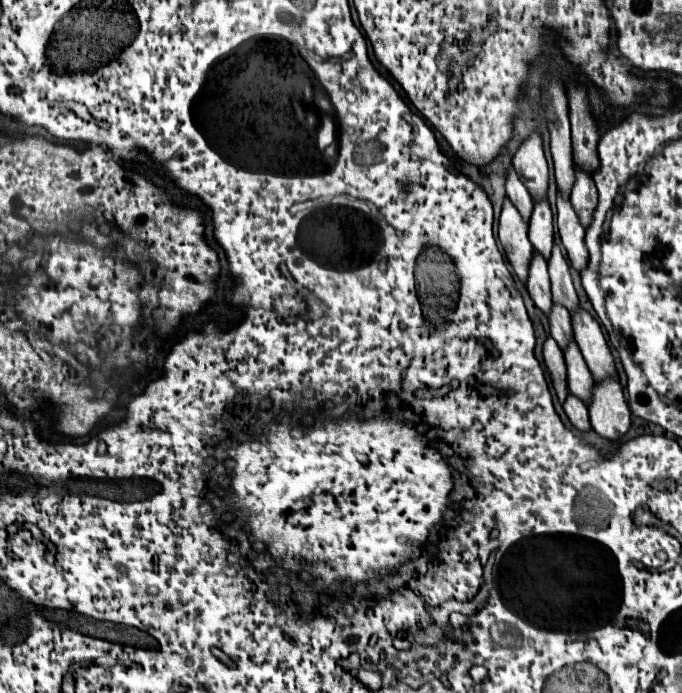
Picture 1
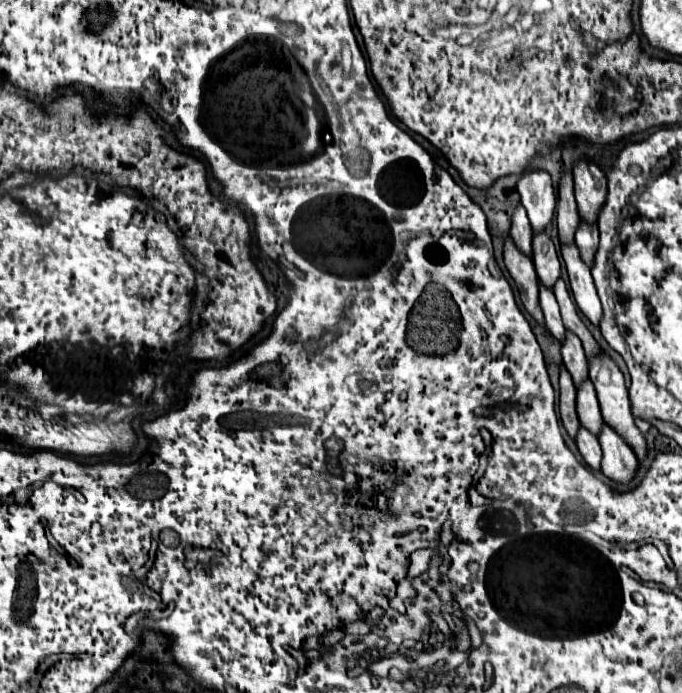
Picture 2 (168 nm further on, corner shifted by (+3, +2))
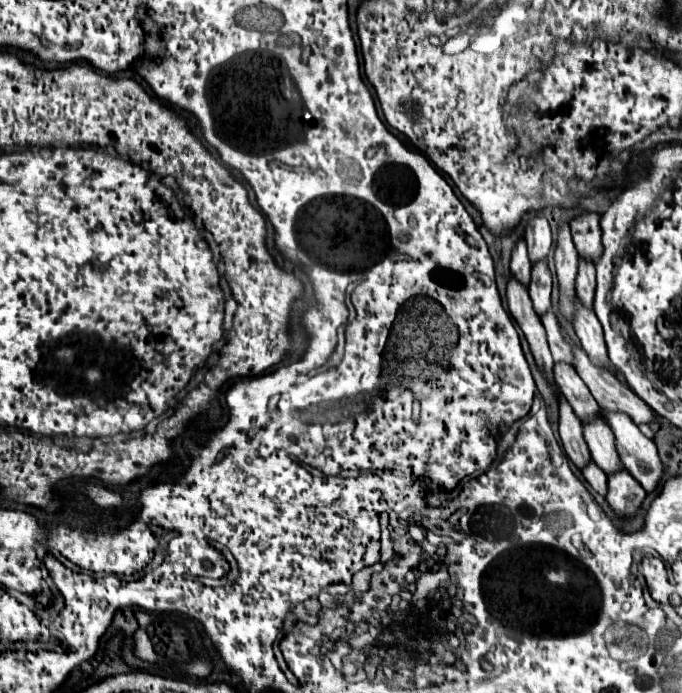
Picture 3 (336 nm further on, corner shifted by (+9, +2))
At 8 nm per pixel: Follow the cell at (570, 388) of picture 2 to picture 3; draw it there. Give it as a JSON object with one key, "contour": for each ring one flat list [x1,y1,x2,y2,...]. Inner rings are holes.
{"contour":[[560,396,560,438,568,458,582,470,582,466,592,462,588,444,582,434,582,422,578,422,570,404]]}

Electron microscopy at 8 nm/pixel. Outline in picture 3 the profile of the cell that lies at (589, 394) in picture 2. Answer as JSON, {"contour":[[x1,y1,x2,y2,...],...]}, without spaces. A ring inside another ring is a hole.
{"contour":[[596,418,594,422,590,422,590,426,584,424,584,438,588,442,592,460,598,464,598,468,602,468,608,476,616,474,620,470,624,470,622,460,616,452,616,442,614,442,614,434,612,430,600,420]]}

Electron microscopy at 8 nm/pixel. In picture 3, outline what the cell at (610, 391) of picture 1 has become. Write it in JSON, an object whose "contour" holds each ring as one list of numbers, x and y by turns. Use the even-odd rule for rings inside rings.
{"contour":[[618,472,608,478,608,504,610,508,624,520,630,520,638,514,642,502,646,498,646,492,642,486,626,472]]}

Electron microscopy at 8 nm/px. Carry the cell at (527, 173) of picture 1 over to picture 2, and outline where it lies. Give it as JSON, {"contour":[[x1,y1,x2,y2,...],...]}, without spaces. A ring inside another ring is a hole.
{"contour":[[540,168,522,174,518,180,518,194,522,206,528,212,534,234,546,230,552,222,556,208,556,194,552,188,550,174]]}

